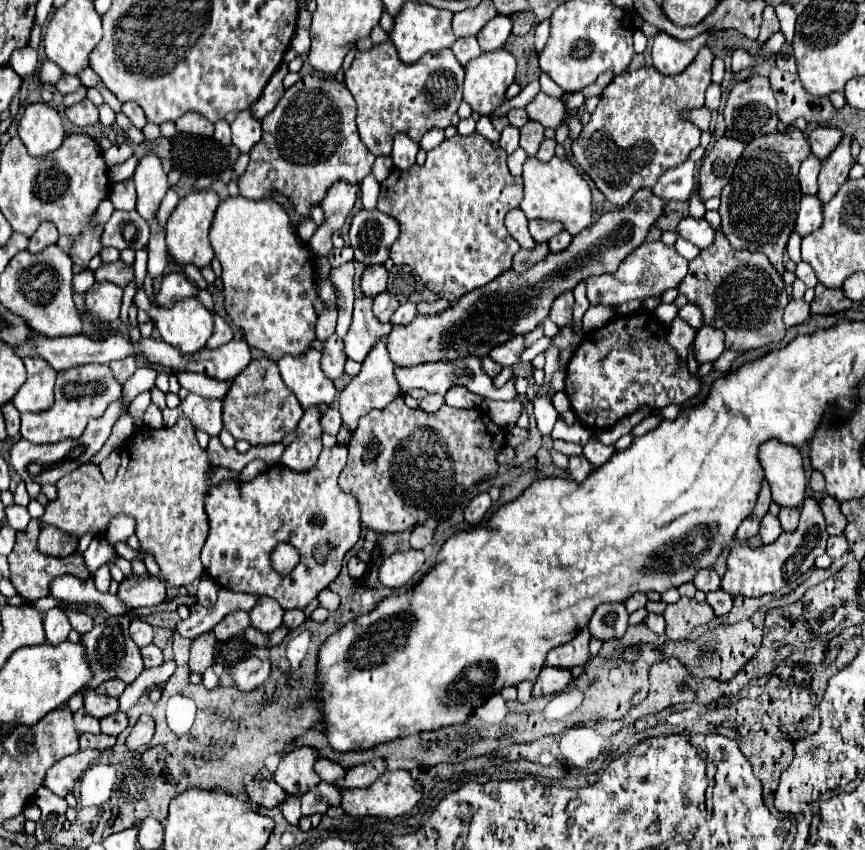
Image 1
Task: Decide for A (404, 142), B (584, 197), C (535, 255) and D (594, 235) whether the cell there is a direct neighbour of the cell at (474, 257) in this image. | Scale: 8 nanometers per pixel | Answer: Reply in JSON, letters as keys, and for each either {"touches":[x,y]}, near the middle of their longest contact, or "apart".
{"A":{"touches":[404,169]},"B":{"touches":[522,191]},"C":{"touches":[513,258]},"D":{"touches":[481,286]}}

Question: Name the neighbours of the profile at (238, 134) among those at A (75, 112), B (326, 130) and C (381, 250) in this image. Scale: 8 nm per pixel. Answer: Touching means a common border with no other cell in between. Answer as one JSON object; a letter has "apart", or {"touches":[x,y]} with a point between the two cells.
{"A":"apart","B":{"touches":[260,137]},"C":"apart"}

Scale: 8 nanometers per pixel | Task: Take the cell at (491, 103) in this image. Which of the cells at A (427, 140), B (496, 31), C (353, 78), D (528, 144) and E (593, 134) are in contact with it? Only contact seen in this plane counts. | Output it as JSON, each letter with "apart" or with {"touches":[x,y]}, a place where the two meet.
{"A":"apart","B":{"touches":[493,50]},"C":{"touches":[462,83]},"D":"apart","E":"apart"}

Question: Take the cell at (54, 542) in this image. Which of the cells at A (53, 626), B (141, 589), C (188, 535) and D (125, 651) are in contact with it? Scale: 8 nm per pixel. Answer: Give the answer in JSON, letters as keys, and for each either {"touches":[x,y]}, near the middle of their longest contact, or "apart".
{"A":"apart","B":"apart","C":{"touches":[61,530]},"D":"apart"}

